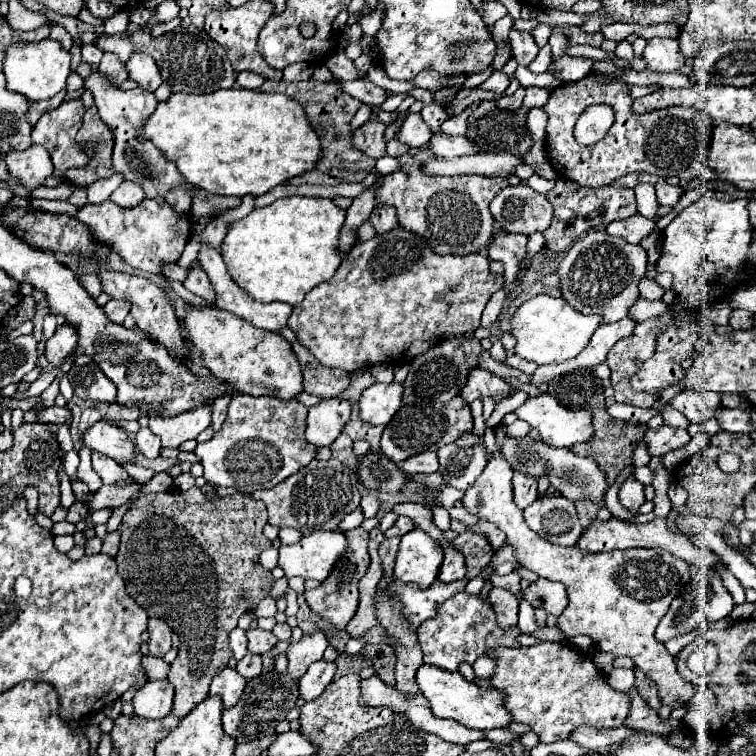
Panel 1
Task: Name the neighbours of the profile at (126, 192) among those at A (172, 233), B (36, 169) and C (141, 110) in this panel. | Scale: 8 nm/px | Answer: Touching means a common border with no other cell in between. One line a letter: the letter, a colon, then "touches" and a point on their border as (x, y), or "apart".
A: touches (124, 206)
B: apart
C: touches (137, 184)

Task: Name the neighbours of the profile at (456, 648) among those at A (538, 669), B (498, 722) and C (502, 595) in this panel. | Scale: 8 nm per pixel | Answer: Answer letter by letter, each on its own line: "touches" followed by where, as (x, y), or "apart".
A: touches (501, 647)
B: touches (440, 668)
C: touches (496, 620)

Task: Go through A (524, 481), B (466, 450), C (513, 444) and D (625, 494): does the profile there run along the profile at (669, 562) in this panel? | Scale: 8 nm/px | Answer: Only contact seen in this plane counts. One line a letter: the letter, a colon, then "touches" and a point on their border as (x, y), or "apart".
A: touches (513, 493)
B: touches (476, 478)
C: touches (506, 460)
D: apart

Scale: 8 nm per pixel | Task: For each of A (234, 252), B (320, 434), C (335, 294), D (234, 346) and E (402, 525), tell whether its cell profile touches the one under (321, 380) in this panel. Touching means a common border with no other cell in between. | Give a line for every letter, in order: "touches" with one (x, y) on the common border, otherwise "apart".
A: apart
B: touches (329, 397)
C: touches (319, 361)
D: touches (300, 366)
E: apart

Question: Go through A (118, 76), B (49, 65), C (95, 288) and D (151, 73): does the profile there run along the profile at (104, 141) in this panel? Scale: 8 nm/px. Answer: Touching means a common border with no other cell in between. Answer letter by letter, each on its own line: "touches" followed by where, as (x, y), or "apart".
A: apart
B: apart
C: apart
D: apart

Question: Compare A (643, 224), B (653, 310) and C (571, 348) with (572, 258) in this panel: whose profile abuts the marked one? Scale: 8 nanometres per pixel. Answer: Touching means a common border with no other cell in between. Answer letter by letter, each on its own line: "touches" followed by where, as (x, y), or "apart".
A: touches (622, 237)
B: touches (633, 304)
C: touches (582, 311)

